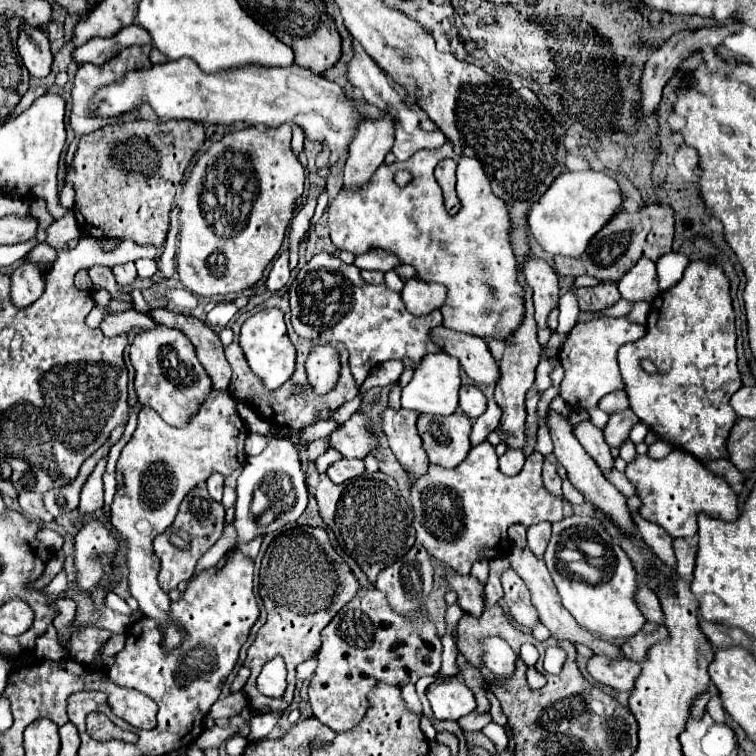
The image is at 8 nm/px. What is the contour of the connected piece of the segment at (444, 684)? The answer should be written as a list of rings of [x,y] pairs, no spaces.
[[[459,677],[431,683],[427,687],[427,699],[431,703],[435,719],[441,721],[457,721],[477,707],[473,691]]]

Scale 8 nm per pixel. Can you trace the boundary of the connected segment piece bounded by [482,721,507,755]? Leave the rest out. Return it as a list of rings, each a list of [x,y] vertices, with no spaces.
[[[487,723],[483,727],[482,732],[487,736],[496,746],[497,755],[505,750],[505,745],[507,745],[507,735],[505,735],[505,729],[497,723]]]

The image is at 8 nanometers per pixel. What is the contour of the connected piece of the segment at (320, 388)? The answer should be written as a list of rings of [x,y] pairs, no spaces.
[[[331,345],[313,347],[309,351],[305,371],[307,371],[307,383],[317,395],[329,393],[335,387],[341,371],[339,351]]]

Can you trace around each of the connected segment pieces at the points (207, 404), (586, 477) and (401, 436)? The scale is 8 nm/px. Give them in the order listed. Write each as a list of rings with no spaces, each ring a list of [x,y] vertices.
[[[211,389],[207,399],[199,405],[199,411],[181,429],[167,425],[153,409],[143,407],[139,425],[117,461],[117,493],[111,503],[111,523],[125,539],[129,591],[139,601],[141,611],[163,625],[167,649],[177,647],[183,633],[169,621],[171,599],[157,583],[159,557],[153,551],[153,539],[175,521],[181,501],[198,483],[207,481],[211,473],[229,475],[239,465],[245,465],[243,441],[247,429],[237,413],[237,401],[227,393],[229,391]]]
[[[549,411],[549,417],[547,417],[547,427],[549,427],[549,433],[551,433],[551,439],[553,439],[553,453],[555,457],[559,459],[559,463],[567,469],[567,477],[569,481],[585,495],[585,499],[595,507],[595,509],[601,509],[603,513],[609,513],[609,517],[613,517],[613,521],[617,521],[621,525],[621,529],[625,529],[625,533],[631,531],[633,527],[633,519],[631,519],[631,511],[627,507],[627,499],[605,479],[603,471],[599,469],[599,465],[587,455],[587,451],[581,447],[581,443],[577,441],[577,437],[573,435],[573,425],[567,421],[567,417],[563,417],[561,413],[557,411]]]
[[[385,409],[381,427],[389,439],[391,451],[395,453],[397,461],[407,471],[407,475],[421,477],[427,473],[429,457],[421,447],[421,437],[417,435],[415,423],[417,423],[417,413],[413,411]]]

